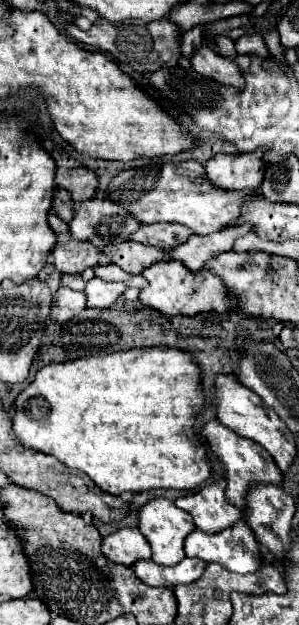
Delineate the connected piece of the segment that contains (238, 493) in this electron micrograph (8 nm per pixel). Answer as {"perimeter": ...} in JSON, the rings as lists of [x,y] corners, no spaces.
{"perimeter":[[[217,418],[207,422],[203,428],[201,428],[201,436],[207,440],[209,448],[217,454],[221,466],[225,468],[225,480],[227,480],[227,488],[225,488],[225,496],[231,504],[239,506],[241,510],[245,508],[245,494],[247,490],[257,484],[257,482],[275,482],[275,484],[281,484],[283,480],[283,474],[281,470],[277,468],[277,464],[273,462],[271,454],[261,448],[257,442],[253,440],[247,440],[247,438],[241,438],[239,434],[235,434],[233,430],[229,430],[223,422],[219,422]]]}

